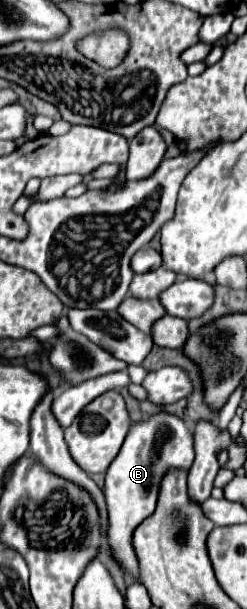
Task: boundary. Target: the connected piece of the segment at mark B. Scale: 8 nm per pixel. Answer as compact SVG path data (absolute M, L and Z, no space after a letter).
M158 413L140 425L132 425L130 433L106 471L106 505L108 505L108 547L112 557L118 557L118 565L124 573L130 573L136 581L140 581L140 567L136 561L136 553L132 549L132 533L140 521L150 517L156 507L158 487L168 469L190 469L194 461L192 449L192 431L174 415Z

